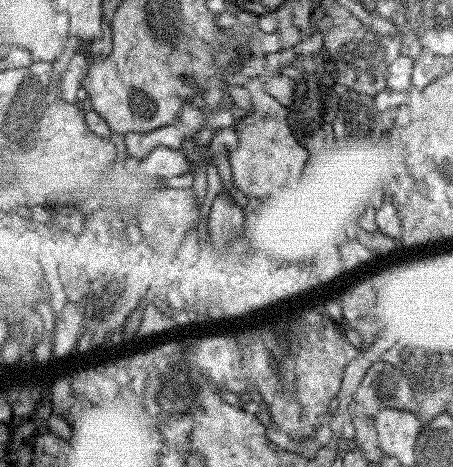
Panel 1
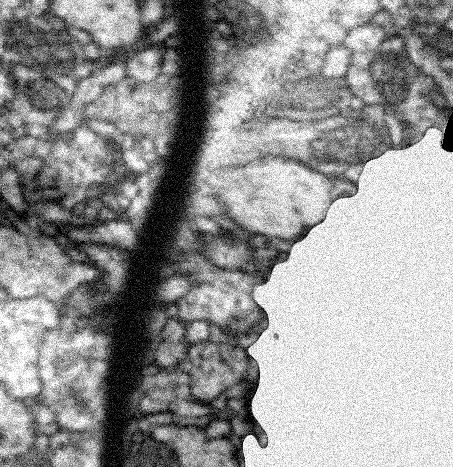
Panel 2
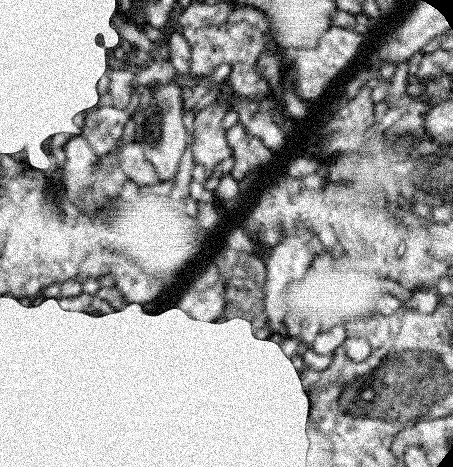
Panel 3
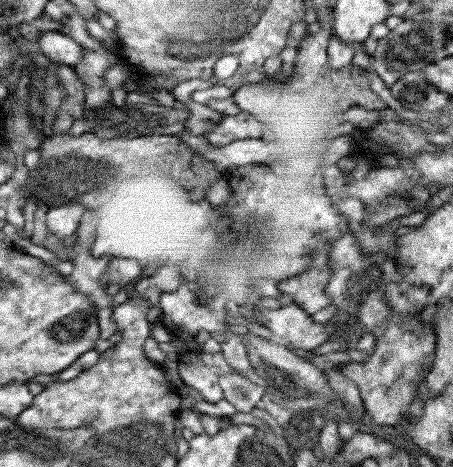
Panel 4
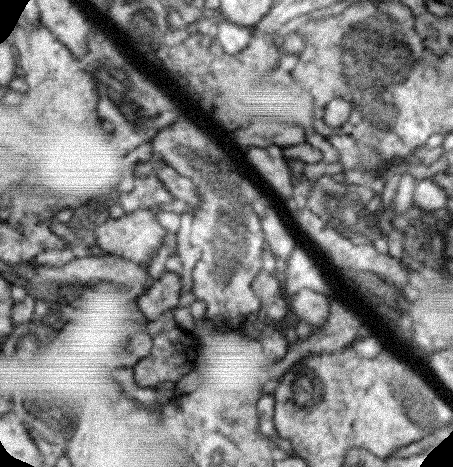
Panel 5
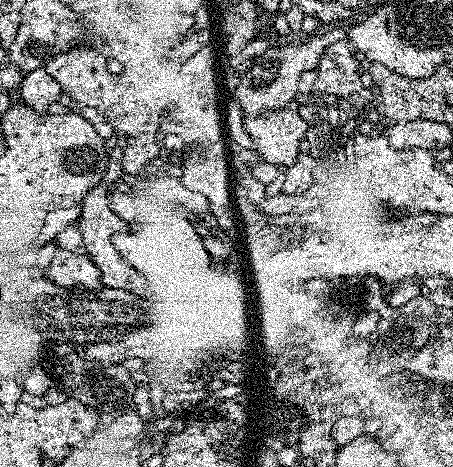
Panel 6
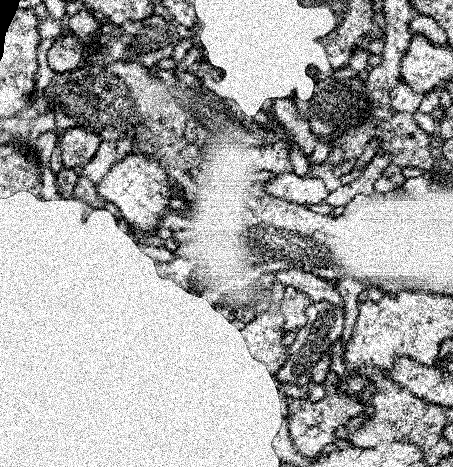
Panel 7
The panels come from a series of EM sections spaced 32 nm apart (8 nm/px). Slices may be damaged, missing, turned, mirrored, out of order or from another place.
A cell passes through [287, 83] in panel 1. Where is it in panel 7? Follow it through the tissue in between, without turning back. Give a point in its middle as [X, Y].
[77, 147]

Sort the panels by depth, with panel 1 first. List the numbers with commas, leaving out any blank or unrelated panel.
1, 2, 3, 4, 5, 6, 7

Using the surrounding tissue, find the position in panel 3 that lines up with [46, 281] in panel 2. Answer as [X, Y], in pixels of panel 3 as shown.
[324, 62]

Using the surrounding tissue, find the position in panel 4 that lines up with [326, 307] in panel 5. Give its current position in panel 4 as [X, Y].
[108, 266]

